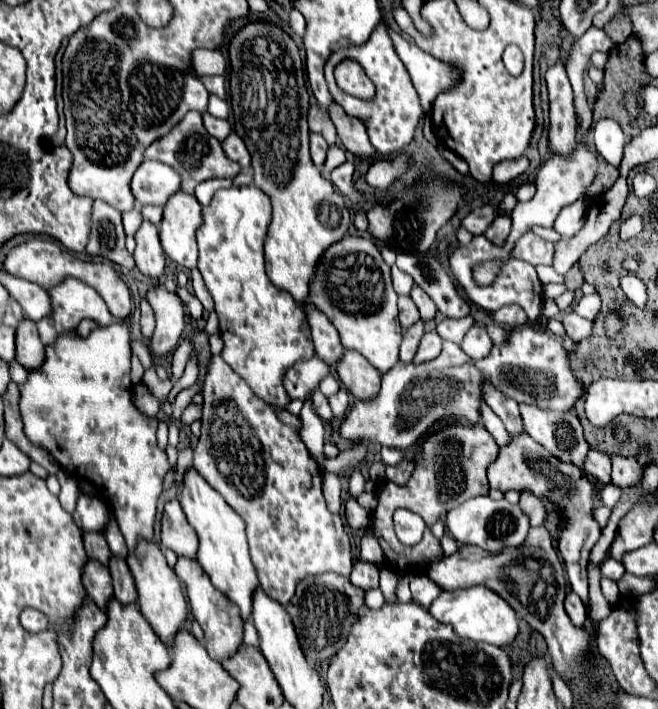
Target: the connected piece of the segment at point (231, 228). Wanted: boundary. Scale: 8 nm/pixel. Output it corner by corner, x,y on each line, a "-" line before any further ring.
255,185
229,187
229,189
219,189
213,195
211,203
201,209
201,213
203,213
203,225
197,229
199,271
205,279
207,289
213,295
215,311
219,315
219,331
223,339
221,357
235,373
239,373
249,383
249,387
259,399
275,407
285,407
291,401
283,387
283,377
287,369
299,361
313,357
315,351
313,351
309,325
305,321
305,313
299,309
297,301
289,295
289,291
275,287
265,273
263,239
269,227
271,201

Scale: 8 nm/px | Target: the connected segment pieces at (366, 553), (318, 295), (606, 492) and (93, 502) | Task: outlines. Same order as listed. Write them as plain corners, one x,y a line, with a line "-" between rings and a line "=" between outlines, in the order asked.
363,535
363,539
361,539
361,559
363,559
365,563
371,563
371,565
381,567
381,563
383,563
383,553
381,553
381,547
377,545
377,539
375,539
375,537
=
345,235
341,241
335,241
333,245
329,245
321,255
315,267
313,279
309,283
309,299
335,325
345,349
359,351
381,373
389,371
399,361
401,325
397,321
397,293
391,287
391,269
385,265
383,257
379,255
379,249
371,239
=
615,485
603,487
603,491
601,491
601,503
607,505
607,507
615,507
615,503
619,501
619,497
621,497
621,489
615,487
=
81,495
77,499
77,509
73,519
79,529
83,531
101,531
107,523
107,505
99,497

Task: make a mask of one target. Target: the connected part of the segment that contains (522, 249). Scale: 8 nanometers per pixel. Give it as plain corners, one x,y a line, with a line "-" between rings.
525,233
513,249
513,255
517,255
519,259
523,259
535,267
553,265
553,253
555,253
555,245
537,237
535,233

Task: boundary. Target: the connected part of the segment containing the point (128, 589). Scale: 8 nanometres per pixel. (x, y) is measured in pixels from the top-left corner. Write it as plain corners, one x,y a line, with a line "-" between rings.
111,555
111,559
109,559
109,571
111,571
111,577
113,577
115,597
121,603
133,603
133,601
137,601
137,591
135,591
133,575
131,575
125,559
117,557
117,555

